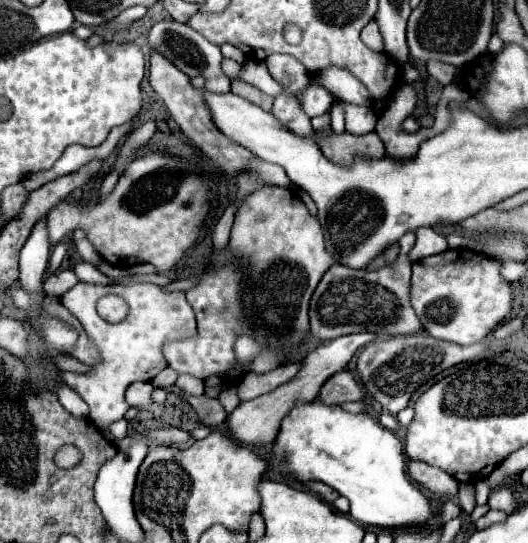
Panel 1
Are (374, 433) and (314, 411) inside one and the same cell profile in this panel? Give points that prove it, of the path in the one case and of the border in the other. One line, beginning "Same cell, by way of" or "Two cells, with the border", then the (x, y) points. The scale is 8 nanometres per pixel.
Same cell, by way of (328, 436)

